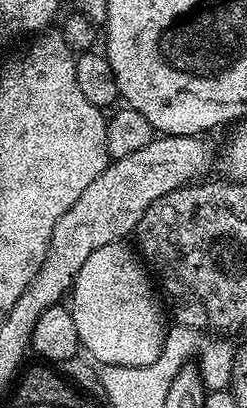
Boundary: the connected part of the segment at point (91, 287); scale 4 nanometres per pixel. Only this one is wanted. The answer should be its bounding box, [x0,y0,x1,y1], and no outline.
[68,240,168,367]

